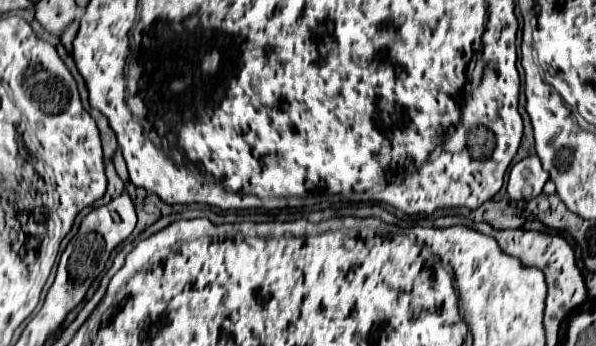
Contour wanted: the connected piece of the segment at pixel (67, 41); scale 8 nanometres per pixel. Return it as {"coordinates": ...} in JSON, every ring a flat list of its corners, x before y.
{"coordinates":[[72,21,70,27,66,31,62,31,62,39,60,41,62,41,64,49,68,51,68,55,72,55,72,41,74,41,76,33,78,33,78,21]]}

